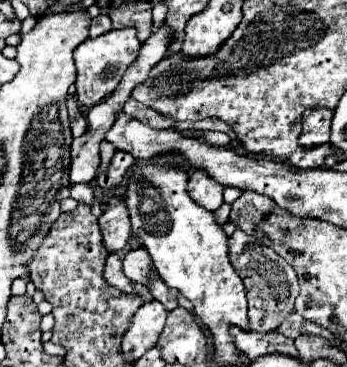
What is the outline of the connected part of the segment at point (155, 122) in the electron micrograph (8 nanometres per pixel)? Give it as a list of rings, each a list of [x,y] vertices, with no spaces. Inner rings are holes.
[[[129,98],[125,104],[123,104],[123,112],[127,114],[127,116],[131,116],[131,118],[135,118],[135,120],[139,120],[139,122],[143,122],[143,124],[147,124],[147,126],[151,126],[151,128],[157,128],[157,130],[163,130],[163,128],[173,128],[173,120],[167,120],[167,118],[163,118],[161,114],[157,114],[155,110],[151,110],[149,106],[143,106],[143,104],[139,104],[137,100],[133,100],[133,98]]]

